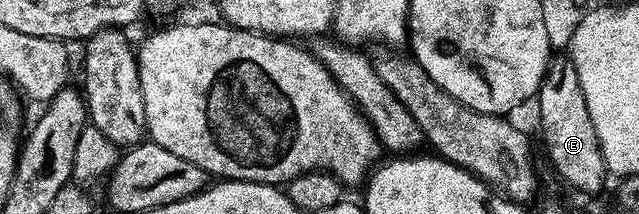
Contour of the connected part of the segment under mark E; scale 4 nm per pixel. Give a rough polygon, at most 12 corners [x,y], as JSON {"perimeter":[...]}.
{"perimeter":[[570,56],[537,94],[559,177],[595,193],[609,177]]}

